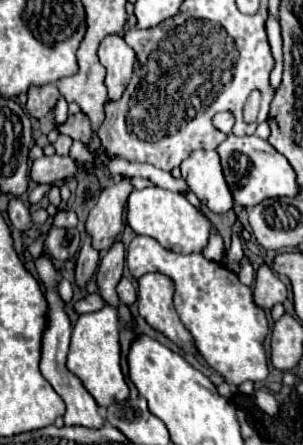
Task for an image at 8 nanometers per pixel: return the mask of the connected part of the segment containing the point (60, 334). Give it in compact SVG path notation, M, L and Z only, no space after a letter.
M40 255L36 259L36 273L38 279L44 285L44 297L48 303L48 311L46 311L46 329L42 335L42 363L40 363L40 371L44 375L44 379L52 385L52 389L64 399L66 403L66 413L64 413L64 423L66 425L84 425L84 427L102 427L104 419L98 415L98 405L92 399L92 395L84 389L84 385L80 383L80 379L76 375L72 375L66 369L66 353L68 353L68 345L70 345L70 335L72 335L72 325L64 307L64 301L60 299L56 287L58 287L58 269L54 267L52 259L48 255Z

